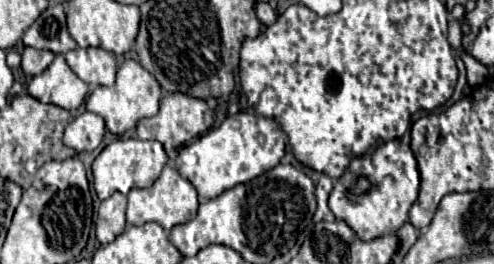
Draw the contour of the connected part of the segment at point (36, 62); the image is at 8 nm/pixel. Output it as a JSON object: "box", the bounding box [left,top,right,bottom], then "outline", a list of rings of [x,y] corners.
{"box":[22,48,54,76],"outline":[[[24,48],[24,52],[22,52],[22,70],[24,70],[26,76],[38,76],[50,66],[52,60],[54,60],[54,54],[48,52],[48,50]]]}

